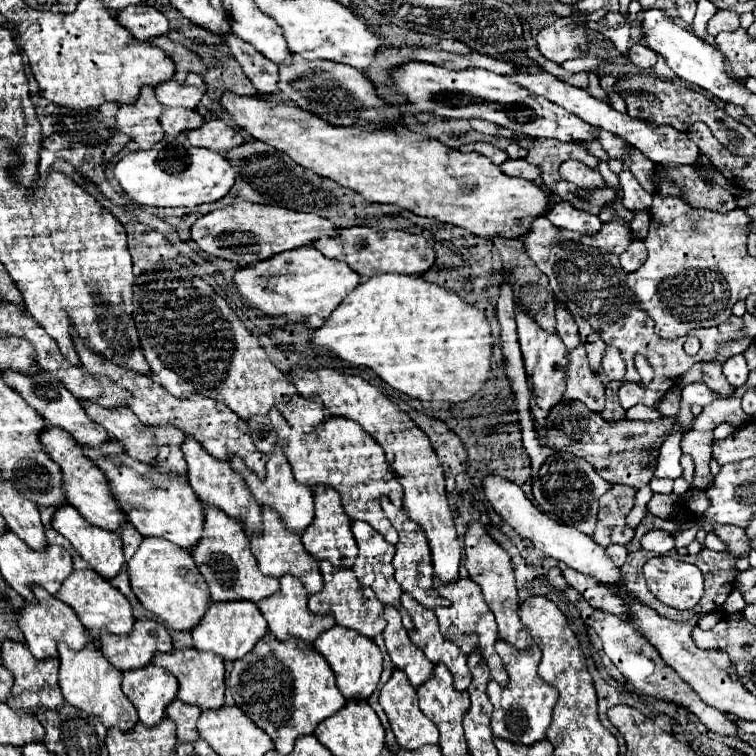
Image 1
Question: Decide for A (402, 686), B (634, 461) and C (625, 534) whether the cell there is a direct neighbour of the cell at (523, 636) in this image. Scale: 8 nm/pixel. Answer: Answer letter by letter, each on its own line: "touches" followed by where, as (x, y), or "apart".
A: apart
B: apart
C: apart

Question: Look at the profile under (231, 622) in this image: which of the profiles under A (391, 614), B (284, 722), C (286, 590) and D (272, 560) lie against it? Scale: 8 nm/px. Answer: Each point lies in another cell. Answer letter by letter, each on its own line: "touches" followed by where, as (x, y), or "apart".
A: apart
B: touches (252, 648)
C: touches (263, 616)
D: apart

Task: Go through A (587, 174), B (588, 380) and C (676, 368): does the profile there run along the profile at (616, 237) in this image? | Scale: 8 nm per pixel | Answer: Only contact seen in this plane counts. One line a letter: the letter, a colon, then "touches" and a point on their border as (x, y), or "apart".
A: apart
B: apart
C: touches (590, 246)

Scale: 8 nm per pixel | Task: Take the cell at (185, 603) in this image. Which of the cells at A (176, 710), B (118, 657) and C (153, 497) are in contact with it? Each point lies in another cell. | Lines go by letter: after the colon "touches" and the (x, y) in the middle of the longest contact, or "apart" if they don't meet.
A: apart
B: touches (162, 622)
C: touches (168, 541)

